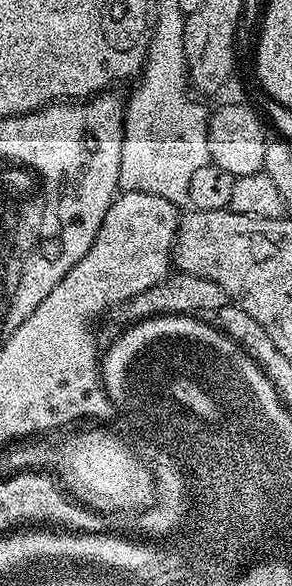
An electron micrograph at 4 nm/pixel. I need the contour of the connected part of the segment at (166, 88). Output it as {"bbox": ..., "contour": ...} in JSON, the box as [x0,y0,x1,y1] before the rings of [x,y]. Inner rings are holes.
{"bbox":[120,25,210,205],"contour":[[[157,25],[152,30],[148,56],[144,58],[138,82],[124,105],[120,187],[124,191],[154,193],[154,197],[166,197],[166,201],[177,205],[187,204],[190,177],[210,162],[210,111],[192,100],[183,26]]]}

